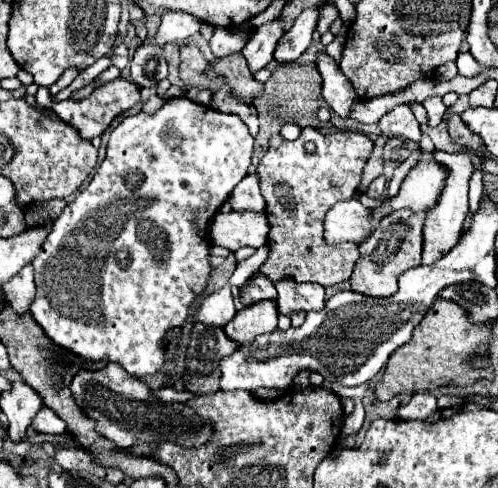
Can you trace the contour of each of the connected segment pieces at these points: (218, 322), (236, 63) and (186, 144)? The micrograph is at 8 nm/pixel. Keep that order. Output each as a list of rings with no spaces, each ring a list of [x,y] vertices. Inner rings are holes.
[[[223,286],[221,290],[205,296],[195,312],[195,320],[209,324],[209,326],[225,326],[233,316],[235,316],[235,304],[233,304],[233,294],[229,286]]]
[[[241,52],[231,54],[231,56],[223,56],[223,58],[215,58],[211,68],[213,68],[213,72],[217,76],[221,76],[225,80],[225,84],[231,90],[231,94],[239,102],[251,104],[255,100],[255,96],[263,94],[261,82],[257,82],[253,78],[253,74],[247,68],[245,56]]]
[[[171,98],[163,104],[161,110],[155,114],[147,112],[137,112],[133,116],[123,118],[117,128],[109,136],[107,144],[107,156],[93,174],[93,180],[89,186],[65,206],[65,210],[59,214],[59,218],[53,224],[51,236],[43,242],[41,252],[35,256],[31,262],[35,268],[35,286],[37,294],[31,304],[31,314],[35,322],[47,332],[47,336],[61,348],[67,348],[69,352],[81,356],[83,360],[91,362],[117,362],[121,364],[131,376],[145,376],[145,374],[157,374],[159,368],[165,362],[163,356],[163,334],[173,328],[181,326],[189,314],[189,306],[193,300],[205,290],[207,278],[211,272],[209,266],[209,222],[219,210],[219,206],[231,196],[233,188],[247,176],[247,170],[251,166],[251,156],[253,156],[253,142],[255,138],[249,134],[249,128],[239,120],[235,114],[225,114],[217,112],[211,106],[197,104],[189,98]]]

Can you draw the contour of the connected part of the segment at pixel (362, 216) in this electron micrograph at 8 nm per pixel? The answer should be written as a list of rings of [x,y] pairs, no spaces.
[[[355,198],[335,204],[325,216],[327,244],[339,244],[339,242],[361,244],[371,230],[373,230],[371,210],[367,210]]]

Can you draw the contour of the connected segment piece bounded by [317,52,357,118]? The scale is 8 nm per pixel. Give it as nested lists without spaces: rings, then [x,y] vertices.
[[[319,52],[317,68],[319,68],[319,74],[323,76],[321,94],[325,102],[335,110],[335,114],[347,118],[353,102],[357,102],[353,84],[347,80],[347,76],[343,76],[343,72],[339,70],[339,64],[327,52]]]

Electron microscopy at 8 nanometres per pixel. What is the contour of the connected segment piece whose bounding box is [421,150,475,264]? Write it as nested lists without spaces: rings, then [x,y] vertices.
[[[435,150],[433,158],[439,160],[441,164],[445,164],[451,170],[451,176],[447,178],[447,184],[445,184],[445,190],[443,190],[443,194],[439,198],[439,204],[425,218],[425,226],[423,226],[425,242],[423,242],[423,262],[421,264],[433,264],[435,260],[445,256],[457,244],[457,240],[461,236],[461,230],[463,230],[463,222],[465,222],[465,218],[469,214],[467,192],[469,192],[471,172],[475,170],[473,168],[473,160],[471,160],[471,156],[467,152],[449,154],[449,152]]]

